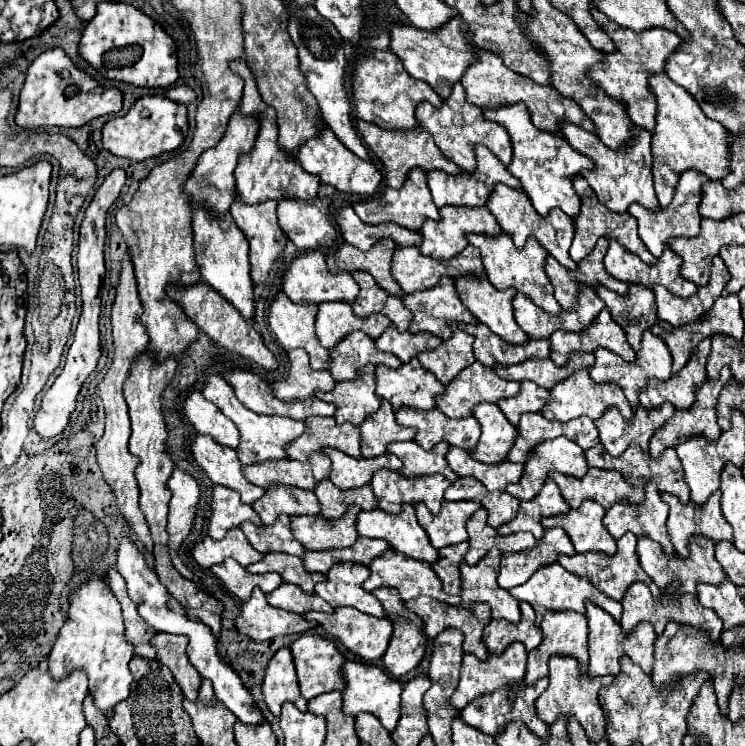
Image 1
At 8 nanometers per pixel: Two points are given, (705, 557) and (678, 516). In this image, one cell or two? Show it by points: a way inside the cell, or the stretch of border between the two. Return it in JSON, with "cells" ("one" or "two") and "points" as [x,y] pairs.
{"cells":"two","points":[[678,556],[686,560],[688,559],[688,556],[690,556],[690,542],[696,536],[706,537],[715,544]]}

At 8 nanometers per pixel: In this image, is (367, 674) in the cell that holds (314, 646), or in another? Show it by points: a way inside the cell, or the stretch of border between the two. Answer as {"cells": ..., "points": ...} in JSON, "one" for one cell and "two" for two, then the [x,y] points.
{"cells":"two","points":[[342,692],[345,690],[346,685],[345,677],[343,677],[342,674],[343,665],[346,663],[346,661]]}

